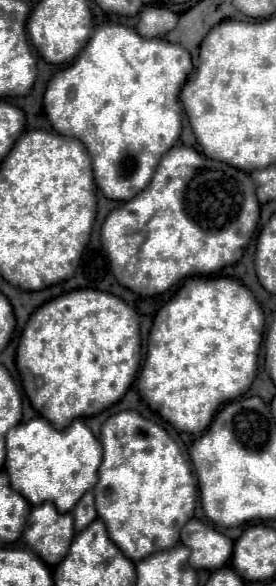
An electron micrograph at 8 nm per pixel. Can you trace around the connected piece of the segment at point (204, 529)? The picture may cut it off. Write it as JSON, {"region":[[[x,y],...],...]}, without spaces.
{"region":[[[196,518],[182,528],[180,540],[190,548],[190,564],[196,570],[222,568],[232,556],[232,540]]]}

